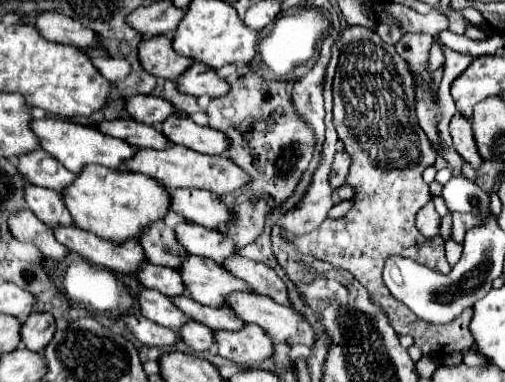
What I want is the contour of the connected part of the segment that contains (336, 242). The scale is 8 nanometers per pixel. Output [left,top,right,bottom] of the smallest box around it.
[293,25,473,355]

